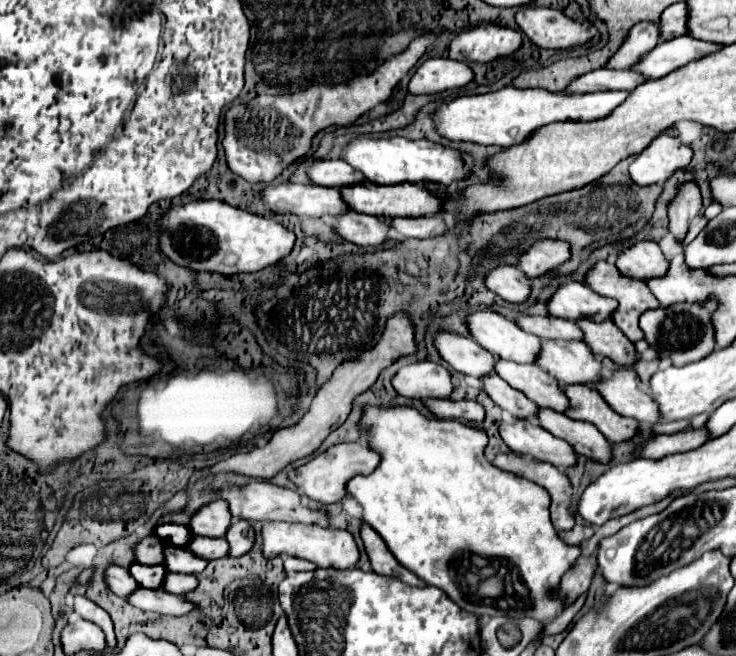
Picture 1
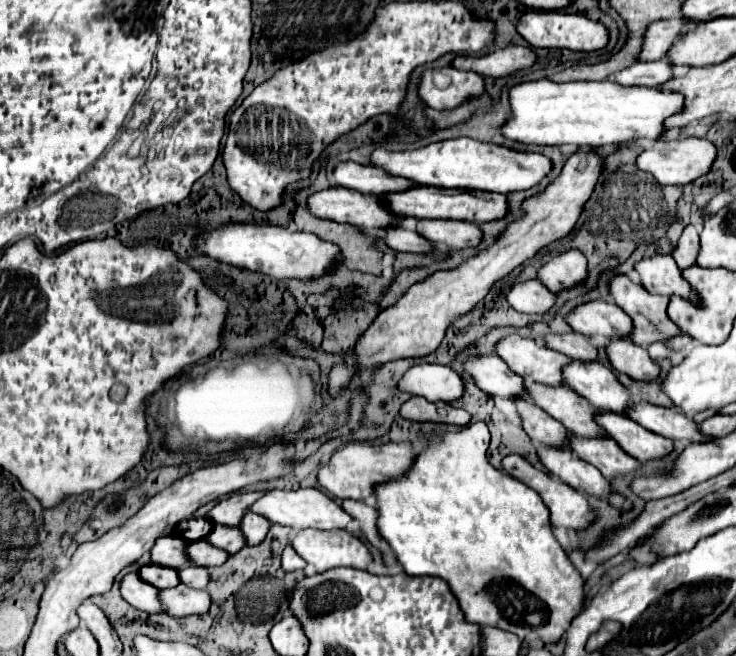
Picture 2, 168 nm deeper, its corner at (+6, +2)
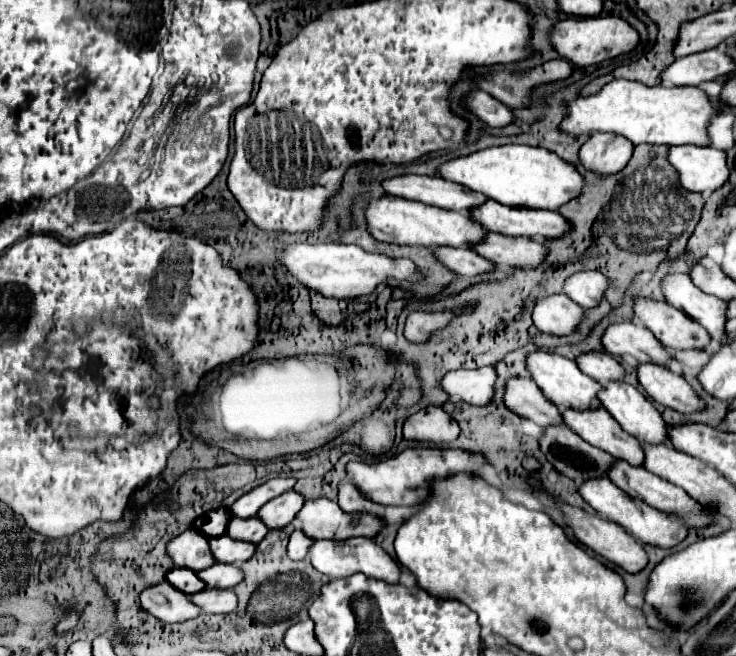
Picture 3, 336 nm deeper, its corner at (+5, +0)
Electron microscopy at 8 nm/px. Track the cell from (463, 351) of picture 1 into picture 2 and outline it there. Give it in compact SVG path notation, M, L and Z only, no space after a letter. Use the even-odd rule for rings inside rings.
M477 356L471 358L465 370L475 378L477 386L499 398L523 398L525 394L525 380L509 370L509 366L499 356Z

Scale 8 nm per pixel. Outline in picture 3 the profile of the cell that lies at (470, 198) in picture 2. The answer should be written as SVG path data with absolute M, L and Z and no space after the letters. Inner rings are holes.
M486 200L468 210L468 216L490 232L528 236L528 238L558 238L570 230L570 224L552 210L510 208L496 200Z

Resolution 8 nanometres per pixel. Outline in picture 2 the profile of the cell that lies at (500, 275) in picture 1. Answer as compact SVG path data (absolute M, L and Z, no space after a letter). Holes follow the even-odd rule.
M539 280L519 282L507 292L507 302L517 312L525 312L525 314L547 314L553 308L555 300L557 294L553 294Z

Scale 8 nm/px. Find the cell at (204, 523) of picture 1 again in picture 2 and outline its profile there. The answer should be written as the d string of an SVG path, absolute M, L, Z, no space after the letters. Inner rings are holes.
M247 492L247 494L227 496L207 514L207 518L215 524L237 526L241 522L241 518L245 516L245 512L249 510L249 506L253 502L257 502L257 498L261 498L261 494L265 494L265 492Z

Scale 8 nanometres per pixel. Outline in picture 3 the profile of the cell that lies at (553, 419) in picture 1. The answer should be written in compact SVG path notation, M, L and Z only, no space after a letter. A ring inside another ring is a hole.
M614 460L614 464L612 464L610 470L608 470L608 478L610 478L620 490L624 490L628 496L640 498L640 500L644 500L646 504L650 504L650 506L654 506L654 508L658 508L658 510L662 510L662 512L670 512L670 514L674 514L674 516L680 516L680 518L684 518L684 522L686 522L688 526L700 528L700 526L706 526L706 524L710 522L710 516L706 514L706 510L704 510L696 500L692 500L682 488L670 484L668 480L664 480L664 478L652 474L652 472L648 472L644 466L632 466L632 464L628 464L626 460Z

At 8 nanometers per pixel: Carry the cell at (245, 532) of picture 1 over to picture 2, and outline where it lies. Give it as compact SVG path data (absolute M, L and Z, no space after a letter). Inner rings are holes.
M247 512L243 516L243 522L239 524L239 528L243 530L243 534L247 538L247 544L255 546L255 544L259 544L267 536L267 532L271 528L271 522L265 520L265 518L261 518L261 514Z

